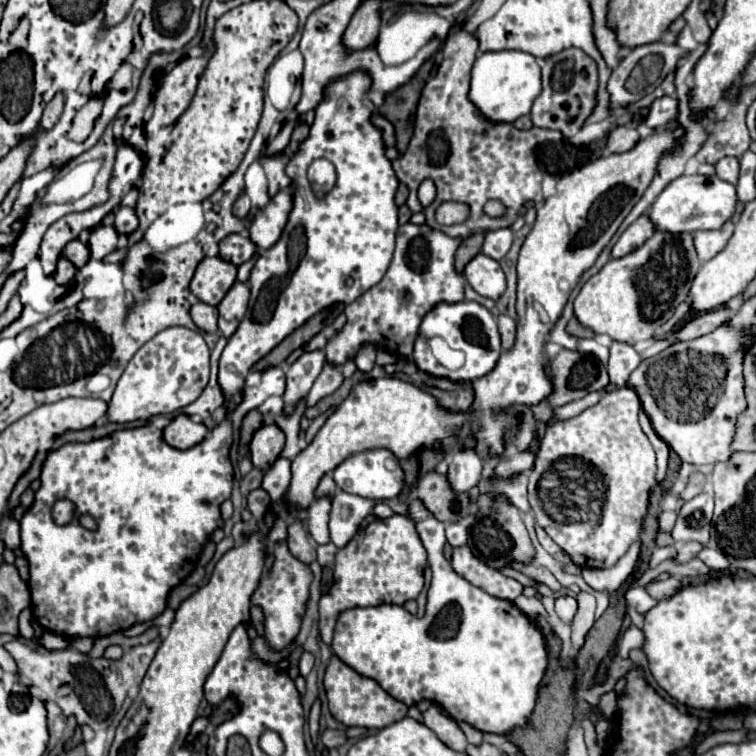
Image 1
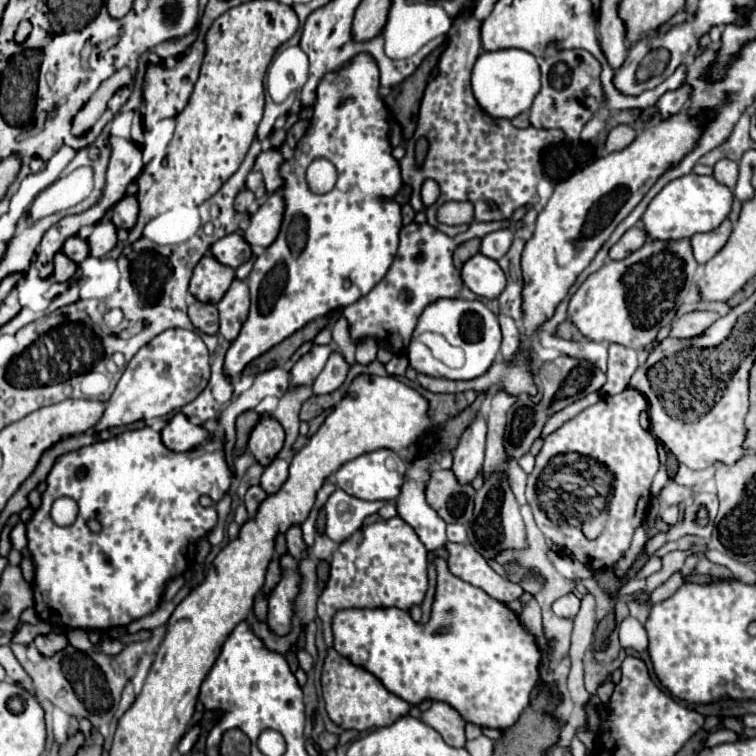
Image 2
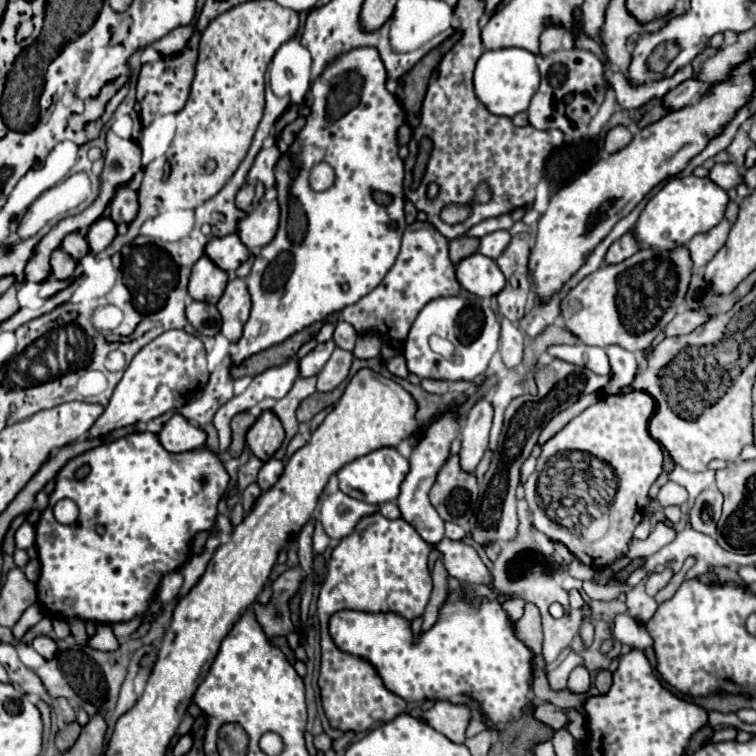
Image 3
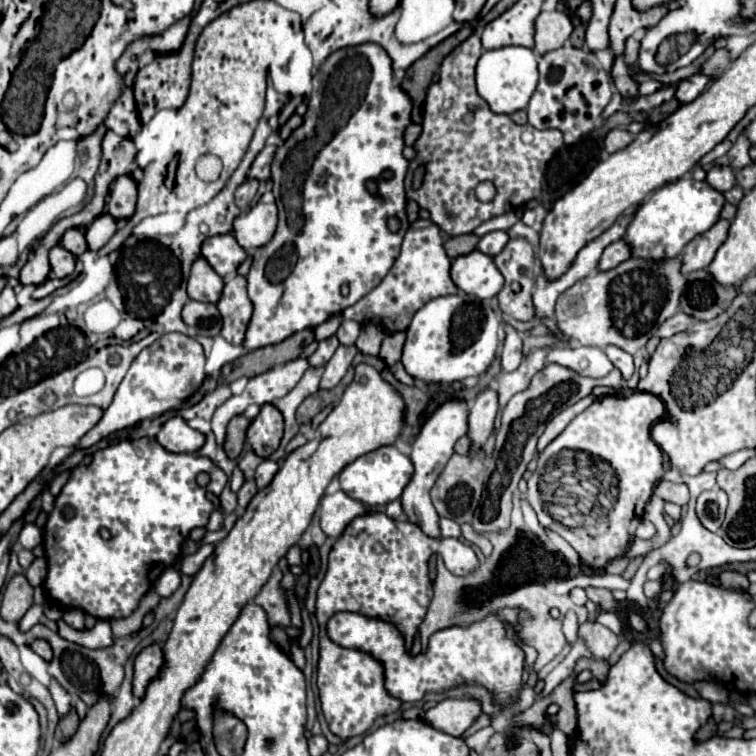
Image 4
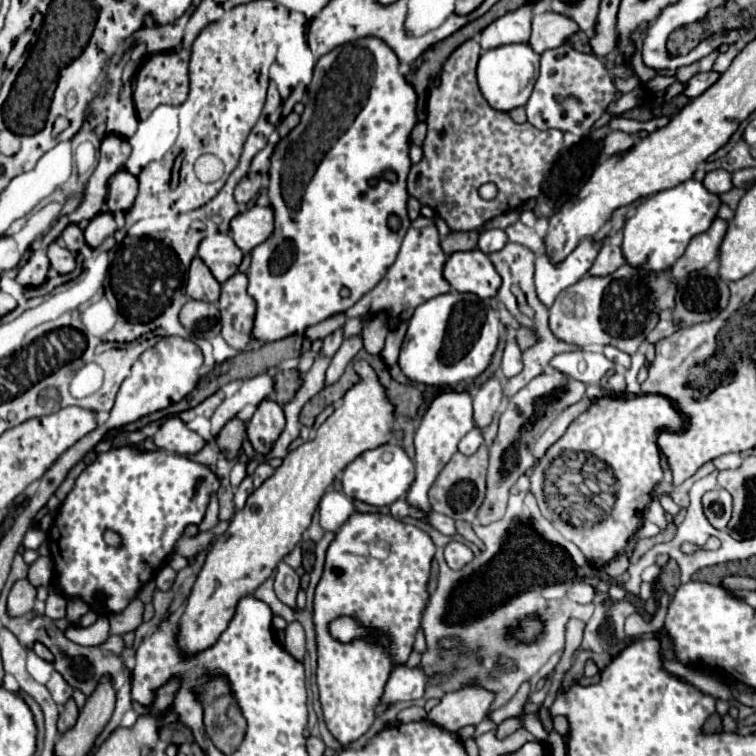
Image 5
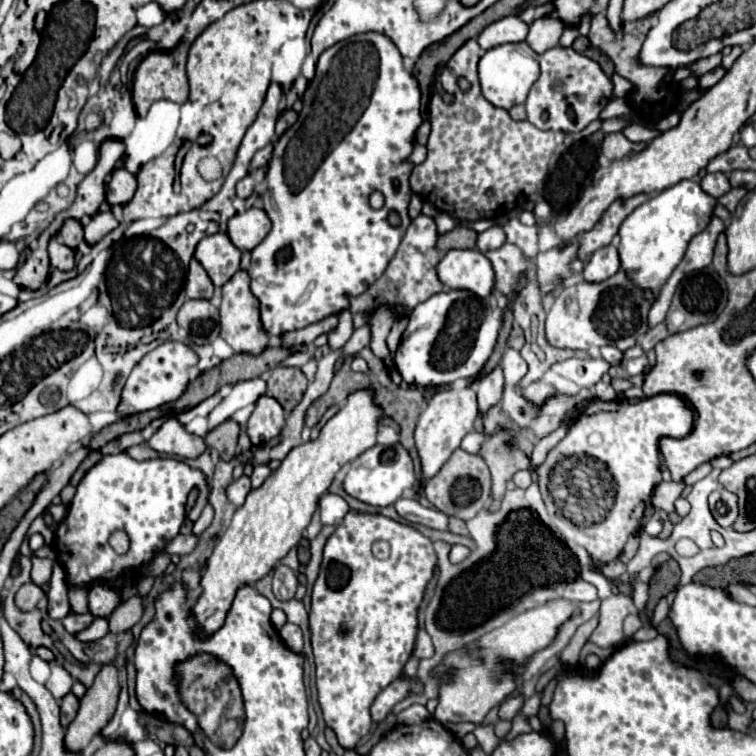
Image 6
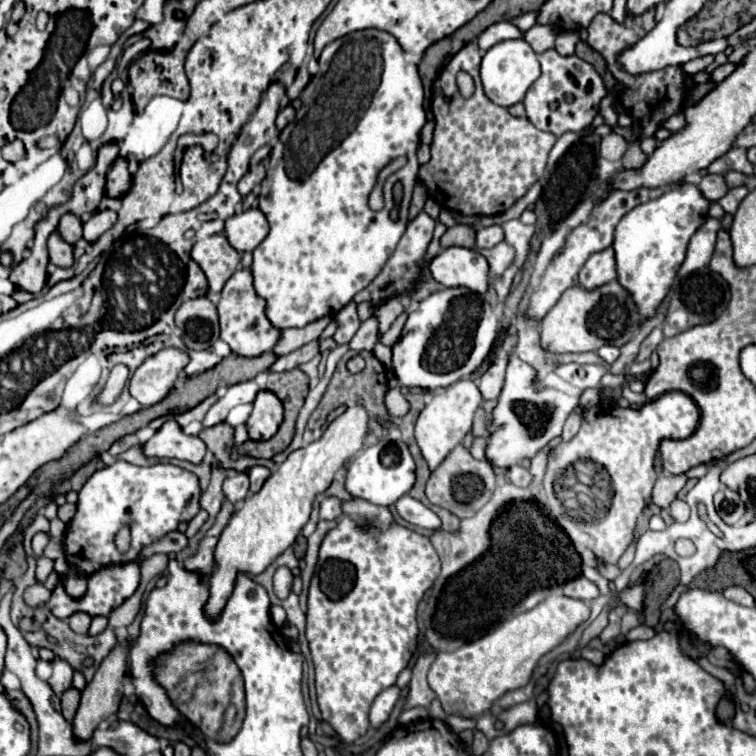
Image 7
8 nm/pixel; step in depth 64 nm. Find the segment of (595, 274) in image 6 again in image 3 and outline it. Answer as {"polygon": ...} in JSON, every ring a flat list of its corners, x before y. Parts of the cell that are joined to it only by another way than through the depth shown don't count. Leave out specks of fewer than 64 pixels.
{"polygon":[[626,232,620,240,616,240,610,248,608,248,608,254,606,254,606,264,618,264,626,258,630,258,632,254,636,254,640,250,640,242,638,238,634,236,634,232]]}

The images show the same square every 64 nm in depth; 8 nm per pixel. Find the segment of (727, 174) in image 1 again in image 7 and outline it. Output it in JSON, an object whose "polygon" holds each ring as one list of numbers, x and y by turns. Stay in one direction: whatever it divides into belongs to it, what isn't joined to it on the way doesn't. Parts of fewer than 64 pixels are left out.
{"polygon":[[706,174,706,176,702,178,702,182,700,182,698,188,700,188,700,192,702,192,708,200,712,200,712,202,720,200,720,198,728,192,726,180,724,180,724,176,720,176,720,174]]}

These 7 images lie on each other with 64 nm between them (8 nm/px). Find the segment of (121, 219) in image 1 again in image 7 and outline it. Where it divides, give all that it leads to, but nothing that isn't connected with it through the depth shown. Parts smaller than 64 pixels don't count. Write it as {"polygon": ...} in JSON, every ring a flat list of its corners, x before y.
{"polygon":[[118,158,106,176,106,194,110,198,122,198,130,188,132,188,132,176,128,172,128,164,126,160]]}

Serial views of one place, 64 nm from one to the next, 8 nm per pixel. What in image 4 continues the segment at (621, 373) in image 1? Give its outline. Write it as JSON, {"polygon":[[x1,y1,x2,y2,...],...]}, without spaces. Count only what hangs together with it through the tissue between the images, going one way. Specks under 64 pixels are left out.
{"polygon":[[608,346,604,352,610,358,610,362,622,372,624,380,628,380,634,374,634,360,632,360,632,356,628,352,624,352,618,346]]}

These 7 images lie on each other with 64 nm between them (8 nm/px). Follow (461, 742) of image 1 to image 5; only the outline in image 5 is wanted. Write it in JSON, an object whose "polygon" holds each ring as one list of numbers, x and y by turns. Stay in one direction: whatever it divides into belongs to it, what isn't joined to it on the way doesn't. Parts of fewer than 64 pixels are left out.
{"polygon":[[478,686,462,688,458,692,446,694,428,712,428,720,432,724,456,734,464,726,480,724,490,710,492,698,494,696,488,690,482,690]]}

